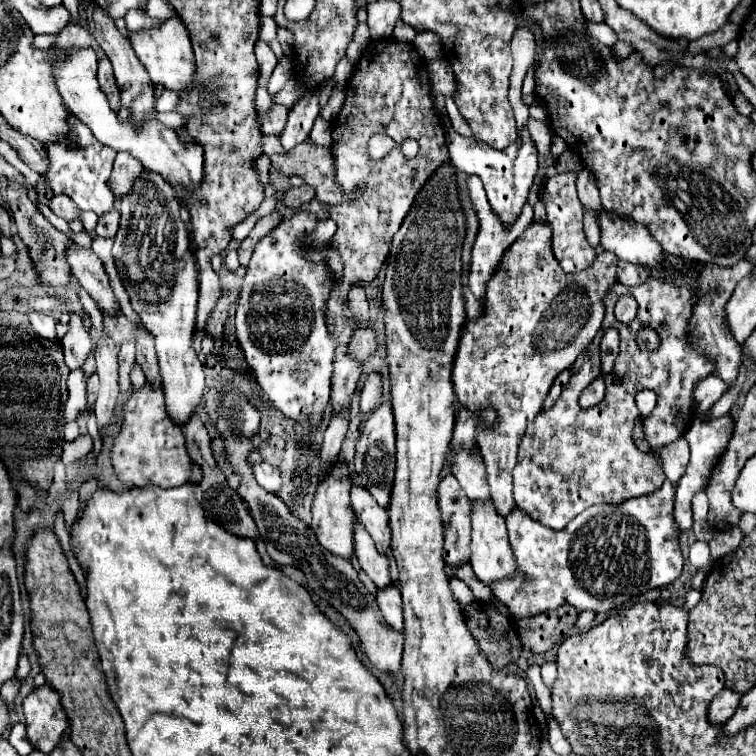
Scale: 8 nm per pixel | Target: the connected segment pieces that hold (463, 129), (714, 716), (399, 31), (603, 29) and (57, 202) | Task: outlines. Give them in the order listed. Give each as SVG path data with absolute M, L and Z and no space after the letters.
M445 96L445 108L447 108L447 114L449 114L449 120L451 120L453 128L455 128L459 134L463 134L463 136L471 136L471 130L469 130L469 126L465 124L465 118L459 114L459 110L457 110L457 106L455 106L455 102L453 102L451 96Z
M727 688L723 692L719 692L709 704L709 718L711 718L709 722L711 724L723 724L727 718L733 716L733 712L737 710L739 700L741 700L741 696L727 690Z
M399 20L399 22L397 22L397 28L393 30L393 36L395 36L399 42L413 42L413 38L417 36L417 32L415 32L415 30L409 30L407 24Z
M587 22L587 30L589 30L589 34L593 34L599 42L603 42L603 44L607 44L607 46L613 46L613 44L617 44L617 34L607 26L607 24L593 24L593 22Z
M53 196L49 206L51 206L51 210L53 210L57 216L63 216L67 222L79 218L79 208L77 208L71 200L67 200L65 196Z

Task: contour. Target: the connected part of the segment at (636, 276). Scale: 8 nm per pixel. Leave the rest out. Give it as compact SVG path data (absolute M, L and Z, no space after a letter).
M619 262L619 282L625 286L639 286L649 278L649 268L629 262Z

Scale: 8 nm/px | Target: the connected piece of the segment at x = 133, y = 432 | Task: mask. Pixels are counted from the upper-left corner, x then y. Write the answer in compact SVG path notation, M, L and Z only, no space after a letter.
M149 382L133 390L131 398L123 406L123 424L119 434L113 438L111 462L117 478L129 486L161 486L173 488L181 484L201 484L203 470L191 460L185 448L185 436L181 428L169 420L163 402L163 390L153 388Z

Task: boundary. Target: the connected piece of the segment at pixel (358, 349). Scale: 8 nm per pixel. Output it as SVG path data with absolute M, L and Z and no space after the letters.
M363 328L363 330L357 330L351 338L351 356L355 356L359 362L367 362L375 350L377 350L377 344L375 344L375 332L369 330L369 328Z

